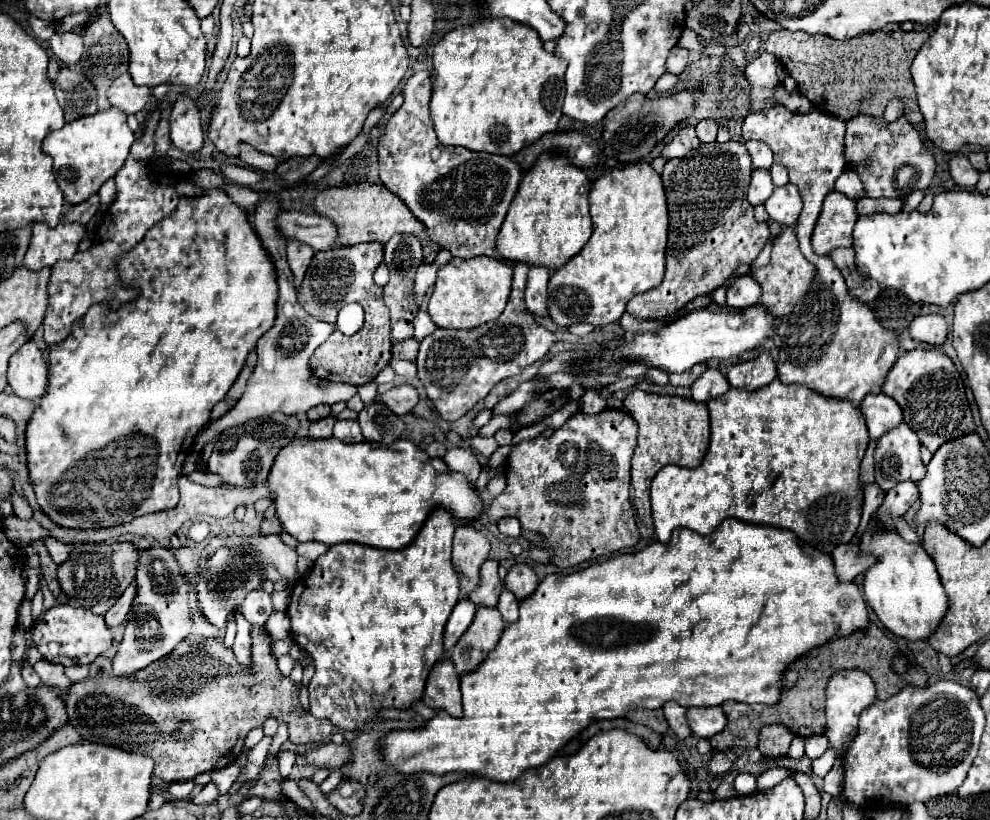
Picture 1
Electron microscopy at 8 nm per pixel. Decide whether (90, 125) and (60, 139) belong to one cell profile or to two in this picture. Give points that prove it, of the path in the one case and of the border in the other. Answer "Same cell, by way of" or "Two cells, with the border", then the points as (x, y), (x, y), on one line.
Same cell, by way of (76, 140), (60, 136)

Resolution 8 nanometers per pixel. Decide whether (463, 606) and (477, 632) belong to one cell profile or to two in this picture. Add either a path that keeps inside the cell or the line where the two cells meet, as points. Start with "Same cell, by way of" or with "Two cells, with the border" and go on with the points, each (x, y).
Two cells, with the border (447, 655), (455, 647), (459, 638), (467, 631), (471, 622), (473, 622), (476, 606)

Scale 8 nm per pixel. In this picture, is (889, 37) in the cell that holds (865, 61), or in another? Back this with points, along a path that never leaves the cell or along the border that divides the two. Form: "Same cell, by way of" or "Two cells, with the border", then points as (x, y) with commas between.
Same cell, by way of (878, 47)

